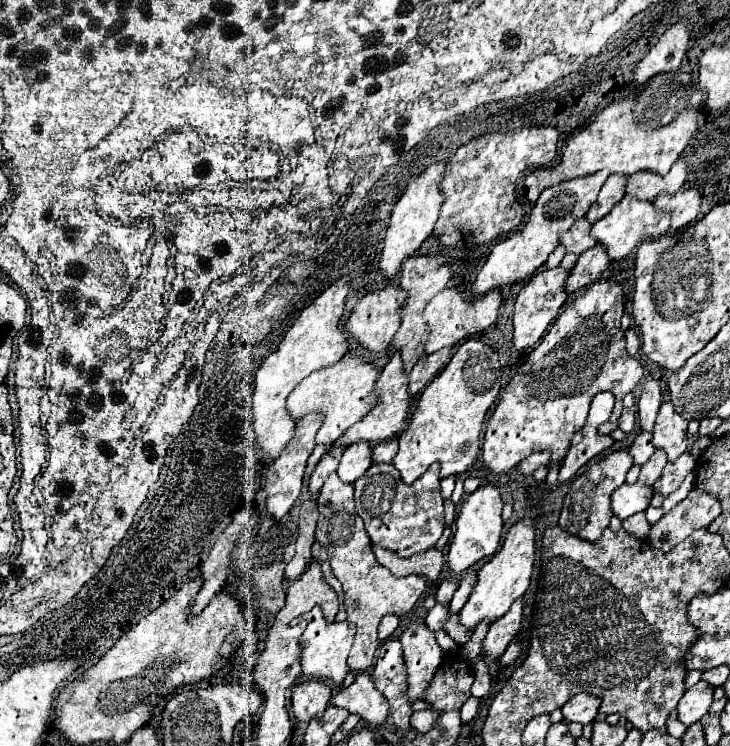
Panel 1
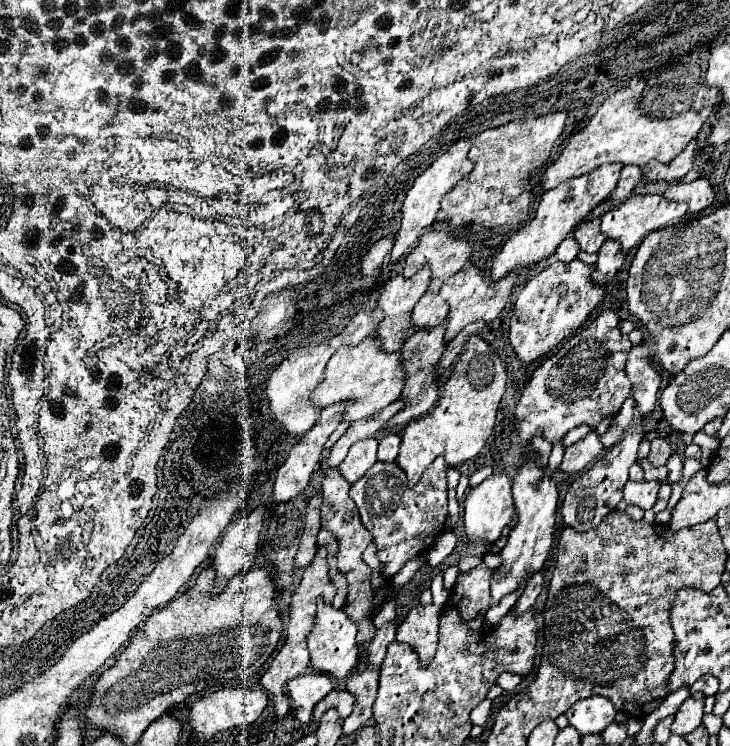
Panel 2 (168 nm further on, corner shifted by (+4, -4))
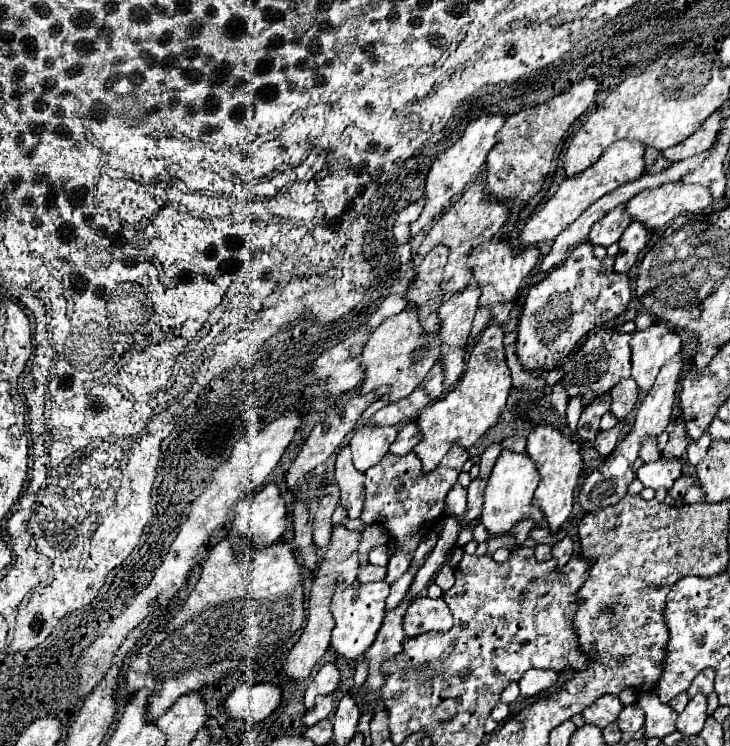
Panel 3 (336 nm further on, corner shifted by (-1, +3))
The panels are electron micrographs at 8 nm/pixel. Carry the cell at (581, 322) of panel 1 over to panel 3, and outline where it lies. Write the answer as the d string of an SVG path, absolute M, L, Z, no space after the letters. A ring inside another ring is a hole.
M604 327L592 333L562 365L564 377L560 383L564 385L568 397L580 397L582 405L590 405L594 399L606 395L618 381L630 377L630 339L632 333L620 333L612 327Z

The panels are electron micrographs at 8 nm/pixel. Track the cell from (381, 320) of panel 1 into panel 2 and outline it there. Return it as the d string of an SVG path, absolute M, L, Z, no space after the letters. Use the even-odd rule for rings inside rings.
M423 266L411 278L397 276L389 280L383 290L379 304L385 304L385 320L377 328L377 336L381 336L385 344L385 352L399 352L409 338L411 312L417 300L427 292L431 280L429 266Z

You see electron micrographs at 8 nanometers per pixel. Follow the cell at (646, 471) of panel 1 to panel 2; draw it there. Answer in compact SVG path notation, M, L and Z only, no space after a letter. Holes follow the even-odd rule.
M655 438L651 442L651 452L649 452L649 460L653 462L653 466L665 466L667 460L673 454L673 446L669 440L665 438Z

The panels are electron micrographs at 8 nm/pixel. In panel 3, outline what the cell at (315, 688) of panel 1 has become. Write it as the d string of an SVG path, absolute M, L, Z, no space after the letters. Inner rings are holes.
M324 663L318 673L314 675L312 683L308 685L306 689L306 695L304 695L304 705L306 709L314 709L314 699L318 695L328 695L328 693L334 693L334 689L338 687L338 681L340 681L340 675L338 675L338 669L334 667L334 663Z

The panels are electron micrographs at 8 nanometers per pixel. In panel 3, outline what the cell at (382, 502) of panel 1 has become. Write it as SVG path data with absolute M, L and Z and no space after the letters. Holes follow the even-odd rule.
M454 445L446 457L438 463L438 467L430 473L422 473L420 461L414 453L408 453L404 457L386 453L382 461L374 467L370 467L364 475L364 507L362 507L362 523L366 525L382 525L388 531L390 541L394 543L394 553L388 559L388 575L386 583L396 583L410 567L412 555L418 547L418 543L434 533L438 525L444 519L444 507L446 507L446 495L454 487L464 461L468 459L468 451L460 445Z

